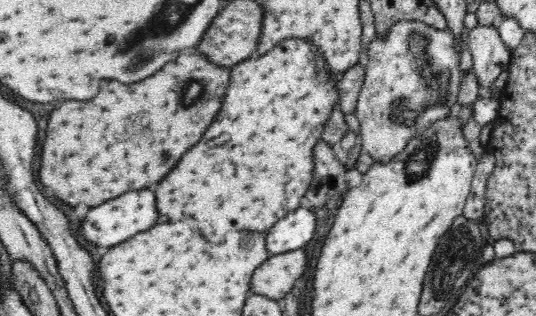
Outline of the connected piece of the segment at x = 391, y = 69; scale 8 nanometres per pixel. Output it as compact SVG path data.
M397 21L390 30L390 33L385 37L385 40L375 38L368 46L368 65L365 69L365 81L359 96L357 97L357 106L355 116L358 118L359 131L362 151L368 153L374 161L385 164L388 163L395 155L402 153L407 143L414 137L420 135L428 126L431 126L436 121L442 121L450 115L453 105L458 102L458 92L461 88L462 75L460 74L459 64L460 59L457 52L454 50L454 38L448 30L434 30L434 28L424 25L422 22Z

